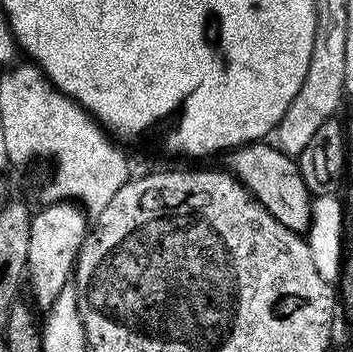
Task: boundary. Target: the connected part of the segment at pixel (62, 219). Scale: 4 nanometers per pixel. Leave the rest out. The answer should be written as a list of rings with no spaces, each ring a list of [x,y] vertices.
[[[53,201],[36,210],[31,217],[29,257],[27,258],[26,286],[31,286],[30,298],[39,309],[50,308],[62,291],[72,282],[75,262],[89,230],[89,216],[82,207],[70,201]]]

